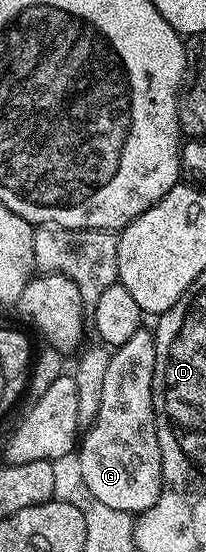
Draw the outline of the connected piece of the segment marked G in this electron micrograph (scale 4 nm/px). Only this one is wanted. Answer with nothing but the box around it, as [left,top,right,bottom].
[76,328,162,516]

